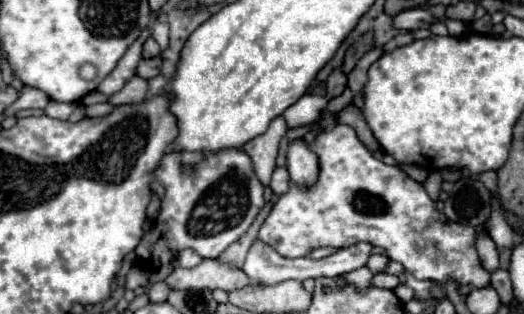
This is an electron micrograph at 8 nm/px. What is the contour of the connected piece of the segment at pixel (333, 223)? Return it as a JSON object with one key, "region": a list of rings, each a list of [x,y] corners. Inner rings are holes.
{"region":[[[337,124],[333,130],[321,132],[313,142],[313,150],[319,156],[319,180],[311,188],[297,186],[295,192],[279,196],[259,230],[257,238],[261,242],[273,246],[273,250],[277,250],[285,258],[301,258],[307,256],[311,250],[323,246],[347,248],[357,242],[369,242],[383,248],[391,260],[401,262],[403,268],[417,280],[435,280],[439,284],[447,284],[449,280],[453,280],[461,286],[471,284],[475,288],[483,288],[489,284],[491,274],[481,266],[475,250],[475,229],[469,224],[449,222],[447,216],[435,208],[433,200],[419,182],[405,176],[401,168],[387,166],[379,158],[371,156],[371,152],[359,142],[351,126]]]}

